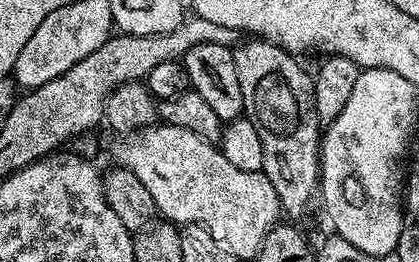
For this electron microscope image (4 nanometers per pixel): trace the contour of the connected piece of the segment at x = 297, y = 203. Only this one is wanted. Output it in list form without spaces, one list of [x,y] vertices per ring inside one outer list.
[[[263,40],[241,41],[232,51],[234,69],[238,72],[238,85],[242,87],[244,101],[243,117],[254,126],[261,138],[262,166],[261,171],[274,184],[274,192],[278,192],[280,209],[289,219],[300,220],[308,214],[312,206],[312,198],[317,197],[320,181],[320,139],[322,137],[322,123],[316,111],[314,100],[314,78],[295,62],[293,55],[276,46],[272,42]]]

